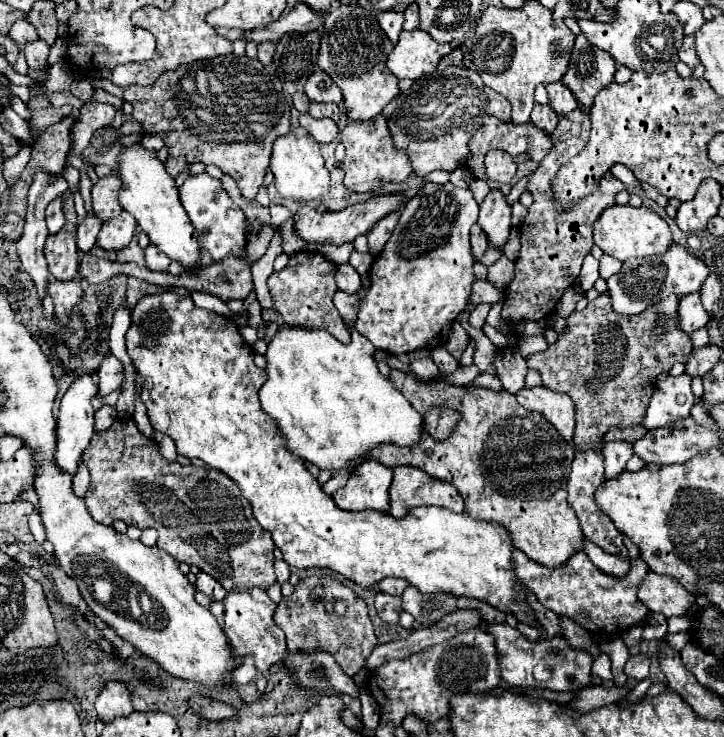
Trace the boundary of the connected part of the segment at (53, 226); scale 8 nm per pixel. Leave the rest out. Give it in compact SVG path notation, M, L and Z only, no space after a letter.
M58 196L46 208L46 224L48 224L50 234L56 234L64 226L64 222L66 222L66 218L62 212L62 196Z

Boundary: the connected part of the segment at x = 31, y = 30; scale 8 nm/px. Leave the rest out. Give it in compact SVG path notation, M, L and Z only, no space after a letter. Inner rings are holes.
M20 20L20 22L16 22L16 26L10 28L10 34L8 36L14 42L18 42L20 46L24 46L24 44L36 40L36 28L28 20Z

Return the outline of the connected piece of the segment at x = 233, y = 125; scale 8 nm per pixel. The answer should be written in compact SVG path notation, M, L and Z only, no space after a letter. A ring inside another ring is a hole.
M230 54L224 58L210 58L208 62L180 66L180 70L174 70L172 74L162 74L152 86L140 86L140 90L135 85L126 88L124 100L132 104L132 116L142 124L144 134L156 134L164 140L168 148L164 166L172 178L176 178L188 164L214 164L236 180L242 196L248 202L254 202L254 196L264 182L272 142L290 130L290 106L284 98L280 80L268 76L256 58L250 60L246 56L238 58ZM250 102L256 102L256 118L250 118Z

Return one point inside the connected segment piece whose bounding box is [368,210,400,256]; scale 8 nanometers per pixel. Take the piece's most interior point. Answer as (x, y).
(377, 237)

